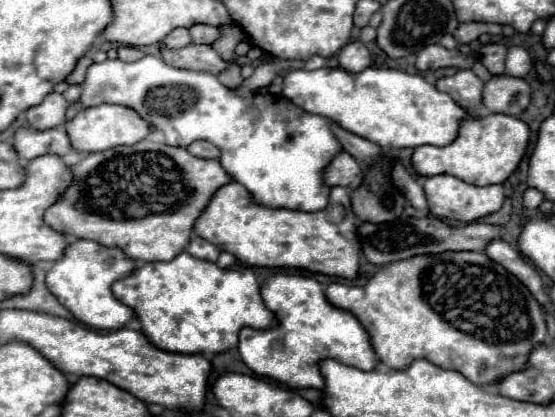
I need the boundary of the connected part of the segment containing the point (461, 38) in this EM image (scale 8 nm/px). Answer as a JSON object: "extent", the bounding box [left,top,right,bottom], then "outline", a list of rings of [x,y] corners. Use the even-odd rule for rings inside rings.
{"extent":[453,23,501,43],"outline":[[[459,23],[457,31],[453,31],[453,37],[459,43],[473,43],[483,33],[497,35],[497,33],[501,33],[501,25],[495,25],[495,23]]]}

